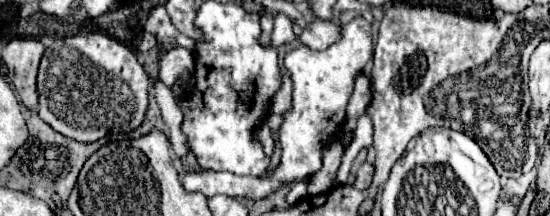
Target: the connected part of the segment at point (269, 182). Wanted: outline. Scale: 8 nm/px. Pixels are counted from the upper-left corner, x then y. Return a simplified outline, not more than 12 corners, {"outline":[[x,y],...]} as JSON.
{"outline":[[362,16],[342,40],[284,58],[292,108],[268,176],[190,170],[212,198],[264,200],[322,168],[338,140],[354,78],[372,58]]}

